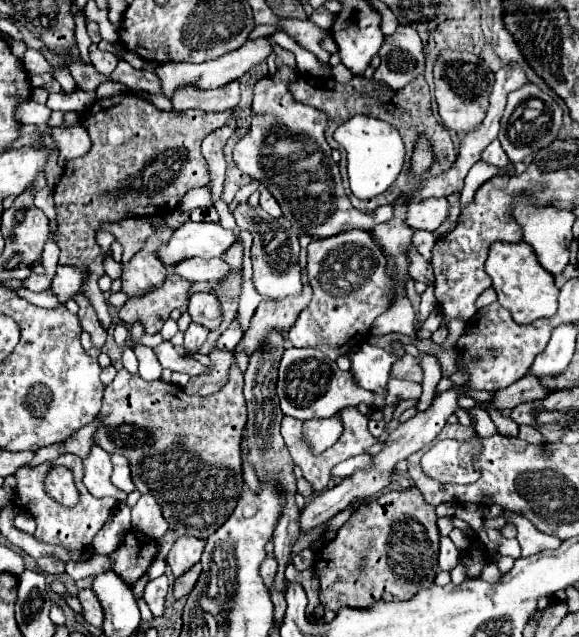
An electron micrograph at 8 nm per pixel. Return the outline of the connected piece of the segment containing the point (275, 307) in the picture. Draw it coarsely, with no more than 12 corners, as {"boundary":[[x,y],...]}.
{"boundary":[[305,284],[297,298],[261,302],[241,338],[251,356],[267,332],[287,334],[311,300]]}

